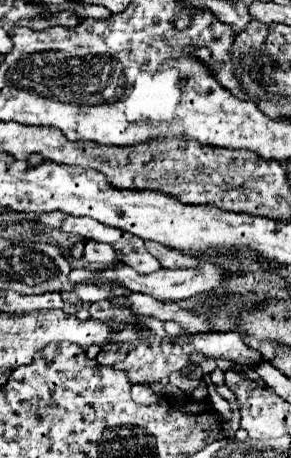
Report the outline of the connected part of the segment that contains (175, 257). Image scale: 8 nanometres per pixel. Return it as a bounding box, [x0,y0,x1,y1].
[145,242,199,268]

